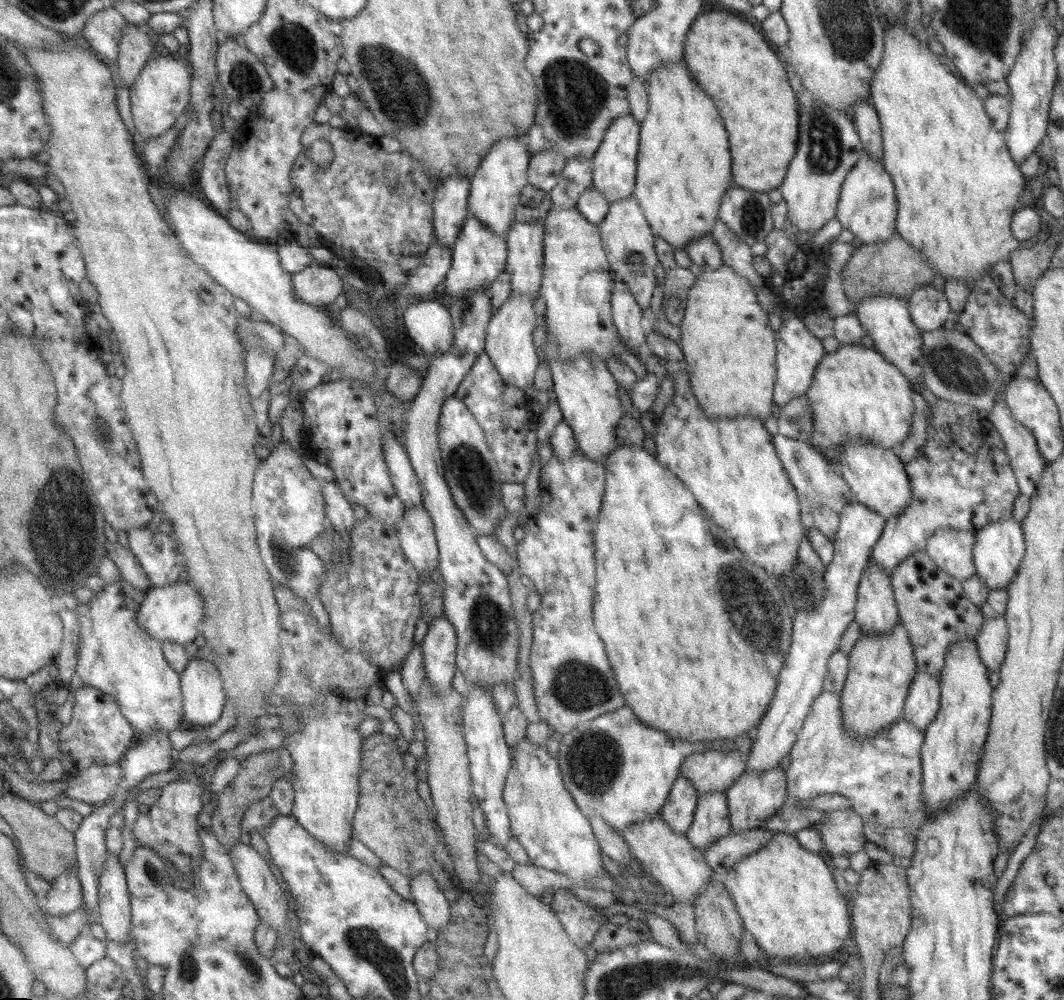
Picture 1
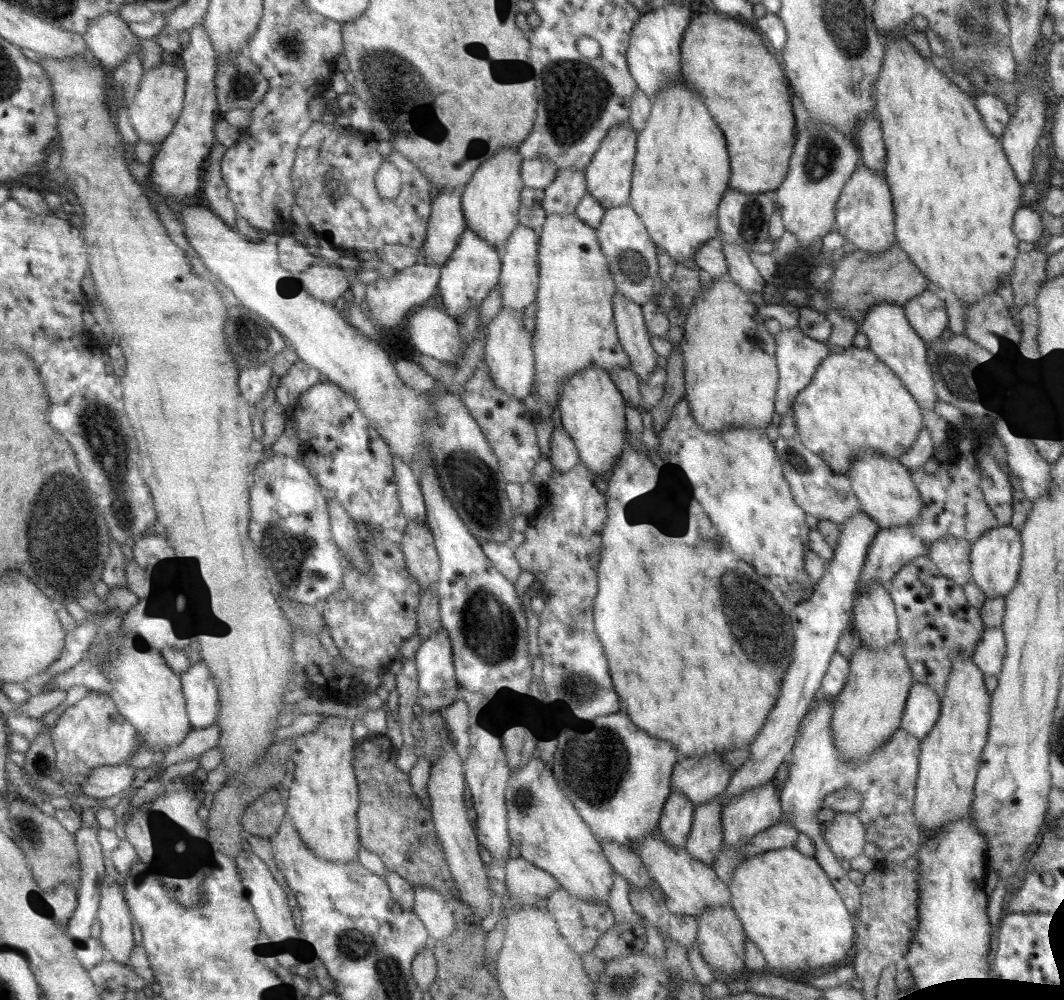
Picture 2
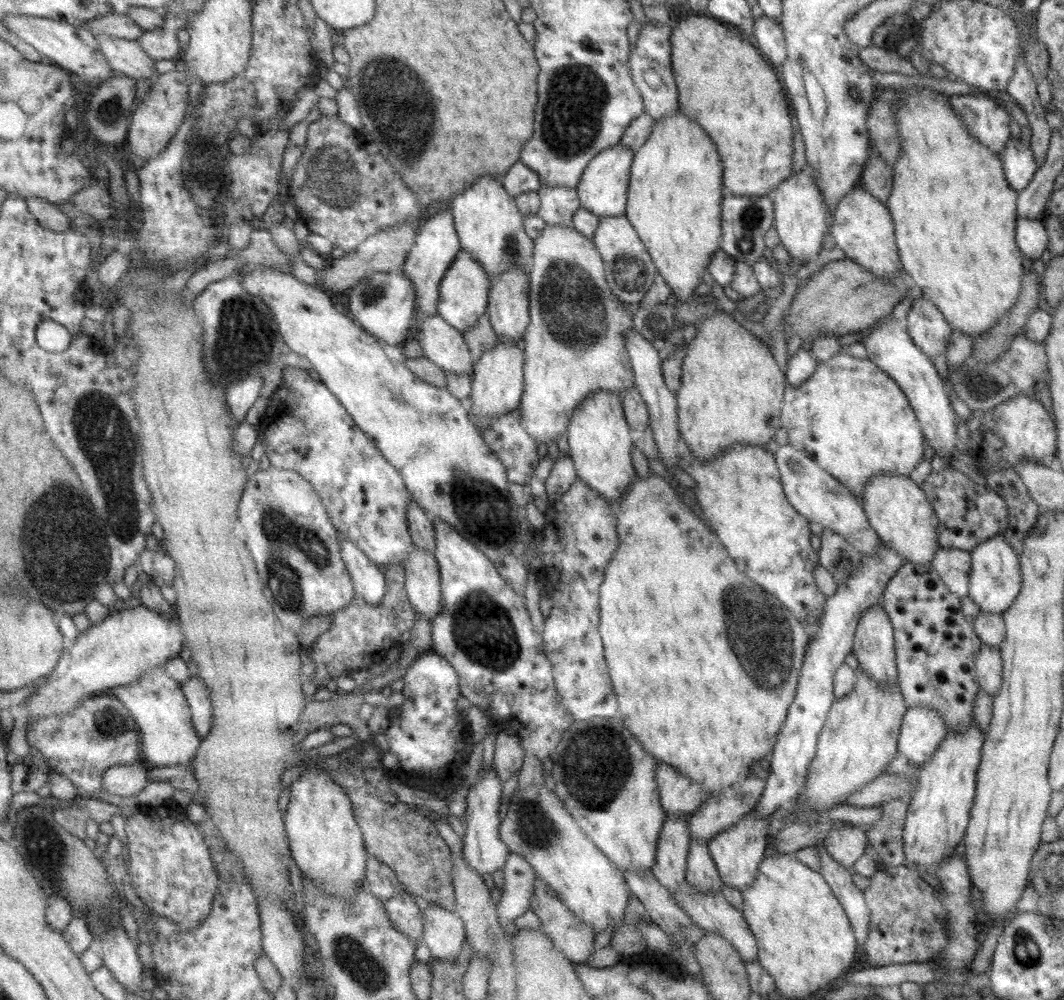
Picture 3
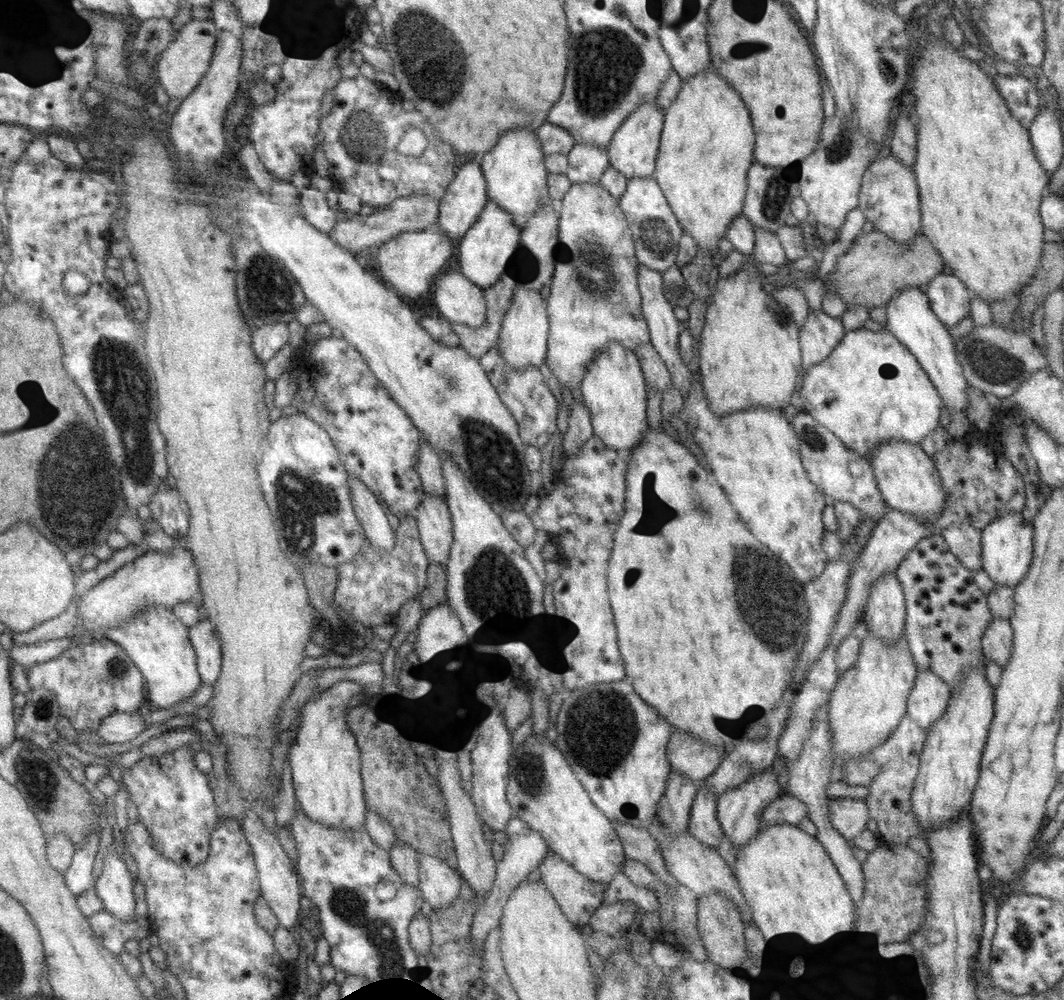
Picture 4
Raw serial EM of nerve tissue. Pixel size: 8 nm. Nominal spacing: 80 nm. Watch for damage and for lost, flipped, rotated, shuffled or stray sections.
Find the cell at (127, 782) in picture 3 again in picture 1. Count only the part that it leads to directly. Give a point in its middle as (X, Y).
(97, 785)

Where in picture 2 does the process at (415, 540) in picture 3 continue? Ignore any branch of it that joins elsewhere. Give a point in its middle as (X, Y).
(406, 481)

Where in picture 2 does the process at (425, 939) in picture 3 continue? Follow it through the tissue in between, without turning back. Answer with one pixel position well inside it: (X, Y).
(436, 915)

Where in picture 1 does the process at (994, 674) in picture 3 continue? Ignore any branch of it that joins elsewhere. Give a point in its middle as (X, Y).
(992, 640)

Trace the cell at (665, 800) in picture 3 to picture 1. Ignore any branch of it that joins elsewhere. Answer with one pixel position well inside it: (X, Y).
(714, 771)

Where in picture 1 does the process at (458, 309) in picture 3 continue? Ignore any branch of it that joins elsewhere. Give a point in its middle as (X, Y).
(478, 256)

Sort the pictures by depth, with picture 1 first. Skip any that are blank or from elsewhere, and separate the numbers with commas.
1, 2, 4, 3

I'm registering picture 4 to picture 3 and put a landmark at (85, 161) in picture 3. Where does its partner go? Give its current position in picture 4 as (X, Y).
(114, 108)

